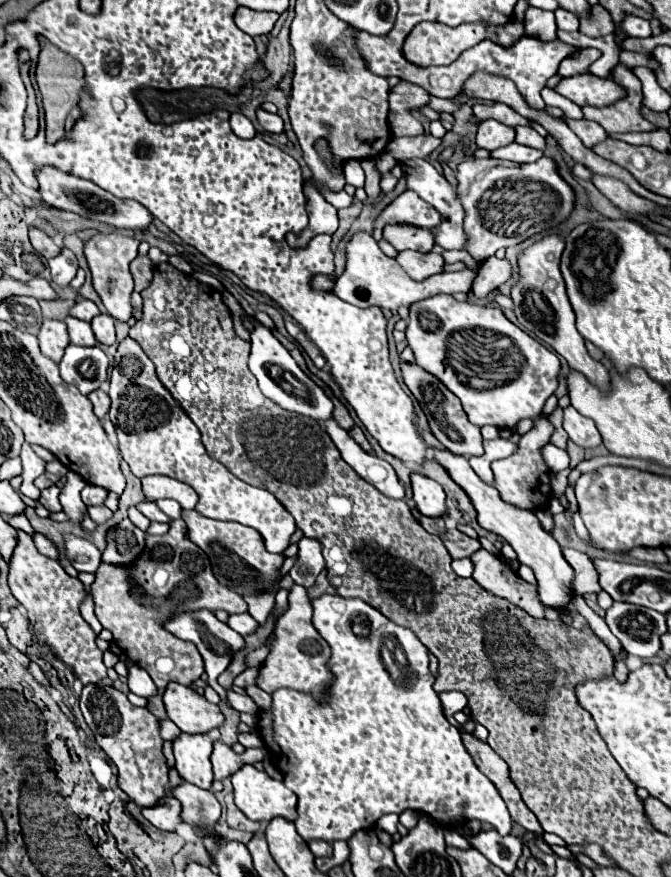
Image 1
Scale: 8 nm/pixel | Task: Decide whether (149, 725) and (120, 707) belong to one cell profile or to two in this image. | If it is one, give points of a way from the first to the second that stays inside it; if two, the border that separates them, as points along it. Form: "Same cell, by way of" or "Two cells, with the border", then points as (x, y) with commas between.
Same cell, by way of (138, 716)

